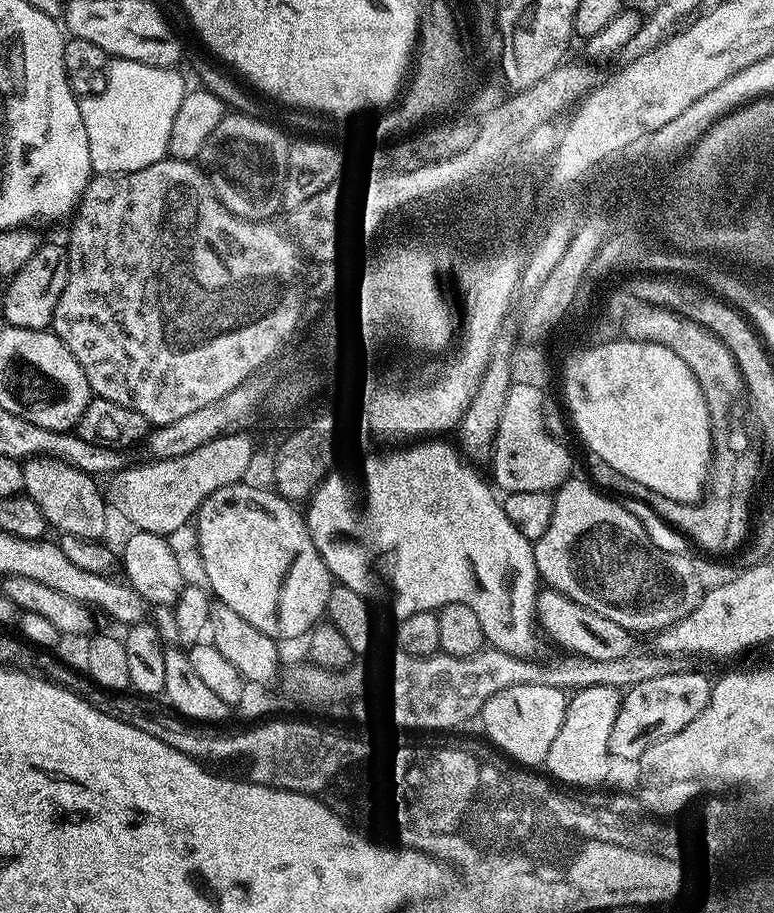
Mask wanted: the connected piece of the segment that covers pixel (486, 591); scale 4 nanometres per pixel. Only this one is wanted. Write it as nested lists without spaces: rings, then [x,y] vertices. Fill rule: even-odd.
[[[432,438],[402,452],[370,457],[364,464],[364,501],[349,508],[351,486],[335,474],[321,480],[306,508],[308,532],[314,546],[333,581],[369,602],[388,600],[397,621],[402,622],[415,612],[436,612],[448,604],[465,604],[478,614],[484,639],[491,647],[511,656],[535,657],[538,624],[530,598],[537,595],[542,581],[534,562],[533,541],[526,539],[518,526],[506,518],[493,485],[489,481],[488,485],[442,441]]]

